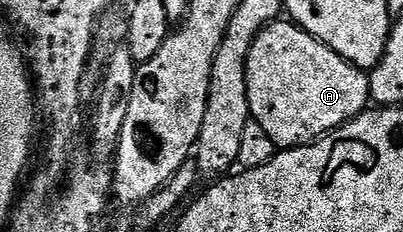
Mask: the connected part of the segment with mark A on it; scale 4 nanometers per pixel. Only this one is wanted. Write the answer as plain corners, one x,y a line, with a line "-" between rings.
277,19
257,35
250,47
246,83
251,120
256,121
281,150
310,145
316,138
331,133
339,125
346,124
351,117
356,117
369,108
368,79
369,74
365,70
339,57
333,49
311,37
299,25
288,19

